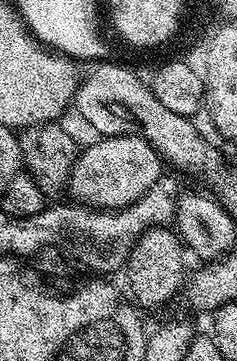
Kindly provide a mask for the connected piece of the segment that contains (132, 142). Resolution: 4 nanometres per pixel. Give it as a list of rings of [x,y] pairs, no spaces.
[[[140,134],[96,138],[76,157],[68,179],[67,195],[90,208],[121,209],[138,202],[162,177],[162,159],[154,146]]]

